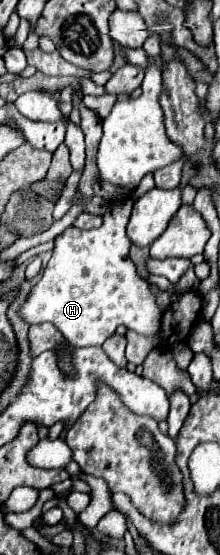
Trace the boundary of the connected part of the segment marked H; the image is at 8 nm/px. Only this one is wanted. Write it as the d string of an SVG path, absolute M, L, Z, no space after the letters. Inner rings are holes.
M131 197L109 203L99 229L85 231L69 227L55 239L53 257L19 309L25 323L53 323L73 347L103 345L119 325L125 325L139 335L155 335L159 331L161 309L157 307L149 285L137 275L135 265L129 259L131 241L125 227L133 205Z

